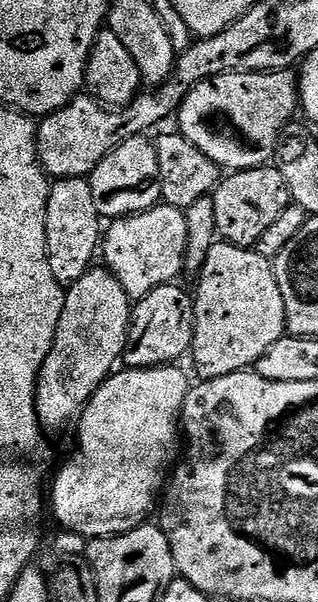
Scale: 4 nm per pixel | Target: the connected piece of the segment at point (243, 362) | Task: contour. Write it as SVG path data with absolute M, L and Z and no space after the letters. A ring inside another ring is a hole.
M218 241L210 249L202 269L198 272L200 284L194 295L194 337L190 360L196 366L201 380L214 377L226 377L235 371L247 371L255 368L256 362L274 345L274 341L283 339L288 322L282 293L278 289L276 272L273 264L263 259L254 249L235 247L233 243Z

